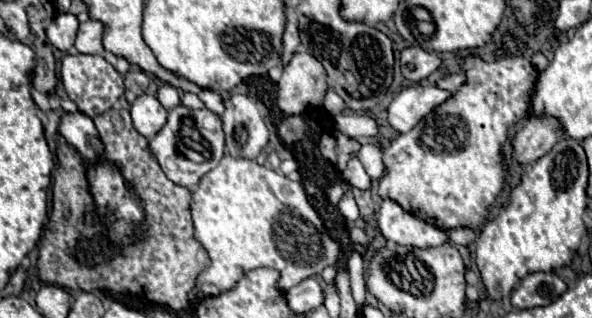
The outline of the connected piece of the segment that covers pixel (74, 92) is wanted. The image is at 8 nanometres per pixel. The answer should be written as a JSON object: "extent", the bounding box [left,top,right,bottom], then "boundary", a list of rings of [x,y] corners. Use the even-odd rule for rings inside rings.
{"extent":[62,53,124,117],"boundary":[[[68,53],[62,59],[62,85],[68,93],[68,97],[88,117],[96,117],[104,111],[108,111],[124,95],[122,75],[102,55],[84,55],[84,53],[70,55]]]}

